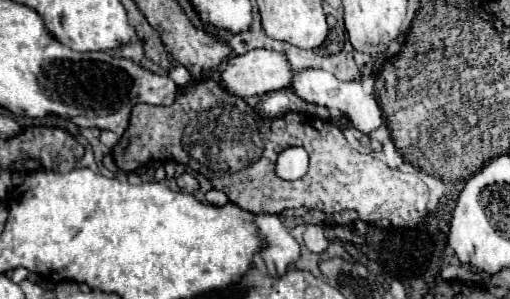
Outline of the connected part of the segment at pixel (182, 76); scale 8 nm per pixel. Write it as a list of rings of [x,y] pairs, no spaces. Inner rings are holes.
[[[183,65],[173,67],[173,69],[169,71],[169,77],[171,77],[177,85],[189,85],[189,83],[191,83],[191,75],[189,75],[189,71],[187,71]]]

